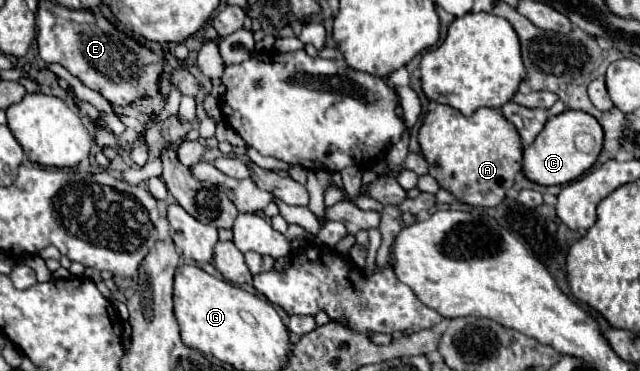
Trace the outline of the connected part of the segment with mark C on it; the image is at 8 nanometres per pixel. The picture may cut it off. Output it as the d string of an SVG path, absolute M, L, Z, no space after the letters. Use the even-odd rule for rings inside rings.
M565 110L559 116L549 118L545 128L541 130L541 134L535 138L535 142L523 150L523 162L521 162L523 174L531 182L541 184L541 186L567 184L567 182L579 178L583 172L587 172L595 164L595 160L601 152L601 144L603 144L603 130L593 116L579 112L579 110ZM579 134L587 134L593 138L593 150L591 152L583 152L577 148L575 138Z

